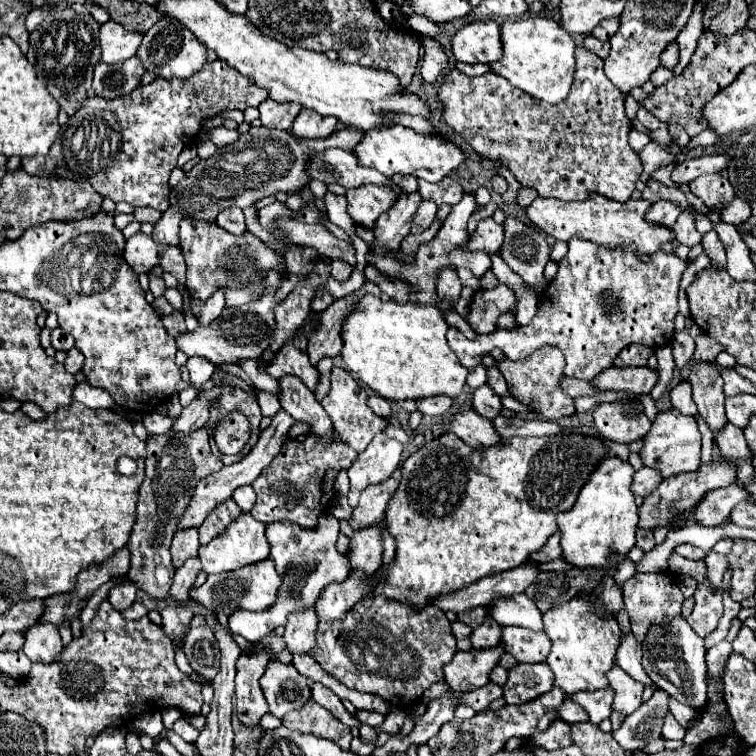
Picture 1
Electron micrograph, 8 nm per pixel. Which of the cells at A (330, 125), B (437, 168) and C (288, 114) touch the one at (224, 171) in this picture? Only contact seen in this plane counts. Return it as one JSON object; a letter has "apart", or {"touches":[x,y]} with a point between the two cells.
{"A":{"touches":[314,138]},"B":{"touches":[358,142]},"C":{"touches":[276,129]}}

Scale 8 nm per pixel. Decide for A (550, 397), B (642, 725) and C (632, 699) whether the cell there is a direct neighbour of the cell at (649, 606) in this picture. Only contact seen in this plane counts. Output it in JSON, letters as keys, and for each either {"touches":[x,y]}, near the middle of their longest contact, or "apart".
{"A":"apart","B":"apart","C":"apart"}

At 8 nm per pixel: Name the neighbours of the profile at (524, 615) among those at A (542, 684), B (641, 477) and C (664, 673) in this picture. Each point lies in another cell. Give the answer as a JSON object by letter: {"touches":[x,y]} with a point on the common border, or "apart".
{"A":"apart","B":"apart","C":"apart"}

